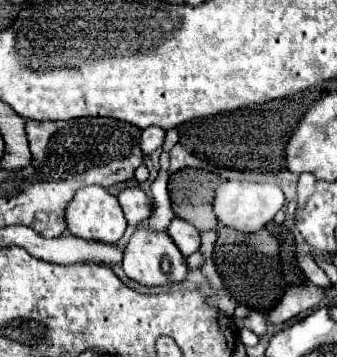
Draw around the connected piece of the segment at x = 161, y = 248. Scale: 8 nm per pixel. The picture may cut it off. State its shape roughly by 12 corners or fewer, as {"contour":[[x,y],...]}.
{"contour":[[148,227],[130,239],[128,279],[172,285],[186,279],[186,259],[166,231]]}

